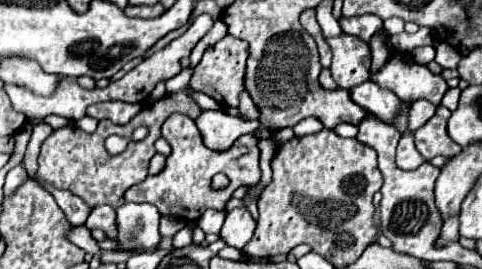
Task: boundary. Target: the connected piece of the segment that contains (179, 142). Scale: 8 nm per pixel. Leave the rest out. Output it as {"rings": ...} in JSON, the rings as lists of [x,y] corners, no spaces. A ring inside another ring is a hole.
{"rings":[[[171,115],[163,123],[161,131],[163,131],[163,139],[173,149],[171,155],[167,157],[165,169],[159,175],[147,177],[145,181],[129,187],[129,191],[125,193],[125,201],[151,203],[159,209],[161,215],[173,215],[173,217],[181,217],[187,223],[193,223],[199,219],[199,215],[205,209],[225,211],[225,205],[233,197],[233,191],[237,187],[253,187],[259,183],[261,171],[259,171],[259,149],[257,149],[259,137],[257,135],[243,135],[235,141],[235,145],[229,151],[217,153],[203,145],[203,139],[195,121],[189,119],[187,115]],[[215,173],[225,173],[231,179],[231,183],[221,191],[211,189],[211,179]]]}

